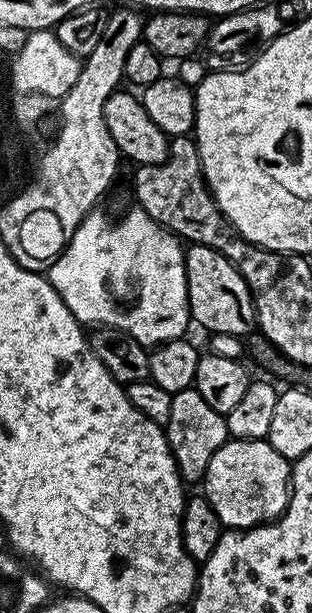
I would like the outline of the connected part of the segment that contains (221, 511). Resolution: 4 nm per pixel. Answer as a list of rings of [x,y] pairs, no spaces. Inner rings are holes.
[[[232,438],[224,442],[214,456],[210,456],[210,464],[202,479],[203,497],[207,498],[210,508],[218,516],[221,527],[230,530],[248,530],[252,526],[263,526],[279,518],[281,512],[288,507],[288,496],[292,489],[292,468],[289,459],[282,457],[265,439],[242,440]]]

